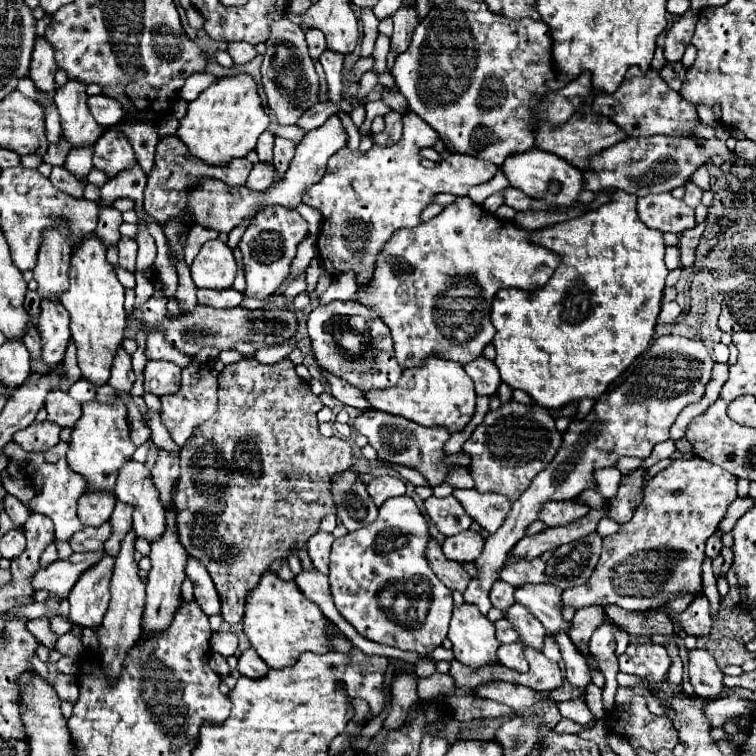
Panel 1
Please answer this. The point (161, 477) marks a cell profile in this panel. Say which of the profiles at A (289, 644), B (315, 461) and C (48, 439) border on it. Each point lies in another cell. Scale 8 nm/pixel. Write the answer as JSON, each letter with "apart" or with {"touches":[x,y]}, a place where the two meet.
{"A":"apart","B":{"touches":[179,469]},"C":"apart"}

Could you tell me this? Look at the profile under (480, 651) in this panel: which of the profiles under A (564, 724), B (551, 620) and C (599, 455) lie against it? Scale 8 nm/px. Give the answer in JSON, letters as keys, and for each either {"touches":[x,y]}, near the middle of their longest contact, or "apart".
{"A":"apart","B":"apart","C":{"touches":[476,606]}}

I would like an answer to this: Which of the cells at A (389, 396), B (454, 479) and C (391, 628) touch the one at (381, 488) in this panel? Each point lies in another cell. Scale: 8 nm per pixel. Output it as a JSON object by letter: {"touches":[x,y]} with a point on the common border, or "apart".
{"A":"apart","B":"apart","C":{"touches":[390,497]}}

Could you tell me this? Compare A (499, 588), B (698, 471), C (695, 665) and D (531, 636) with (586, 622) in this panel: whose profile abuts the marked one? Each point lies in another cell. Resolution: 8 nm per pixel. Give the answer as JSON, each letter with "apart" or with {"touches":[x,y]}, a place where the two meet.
{"A":"apart","B":{"touches":[590,605]},"C":"apart","D":"apart"}

